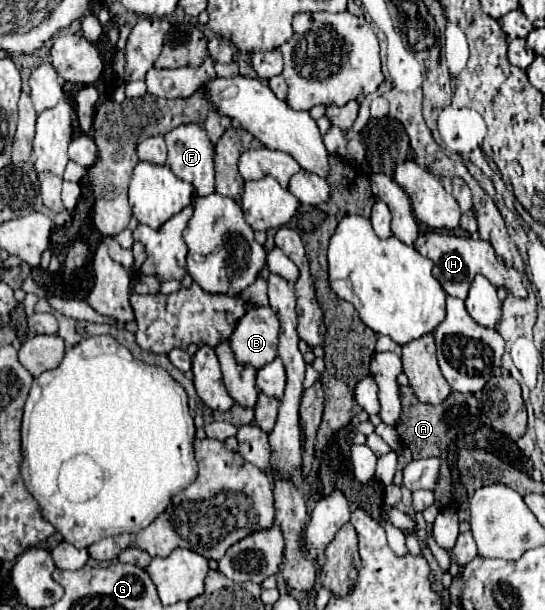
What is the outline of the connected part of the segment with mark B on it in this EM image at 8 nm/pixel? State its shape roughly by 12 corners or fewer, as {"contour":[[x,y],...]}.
{"contour":[[249,310],[229,338],[237,364],[275,360],[279,320]]}

